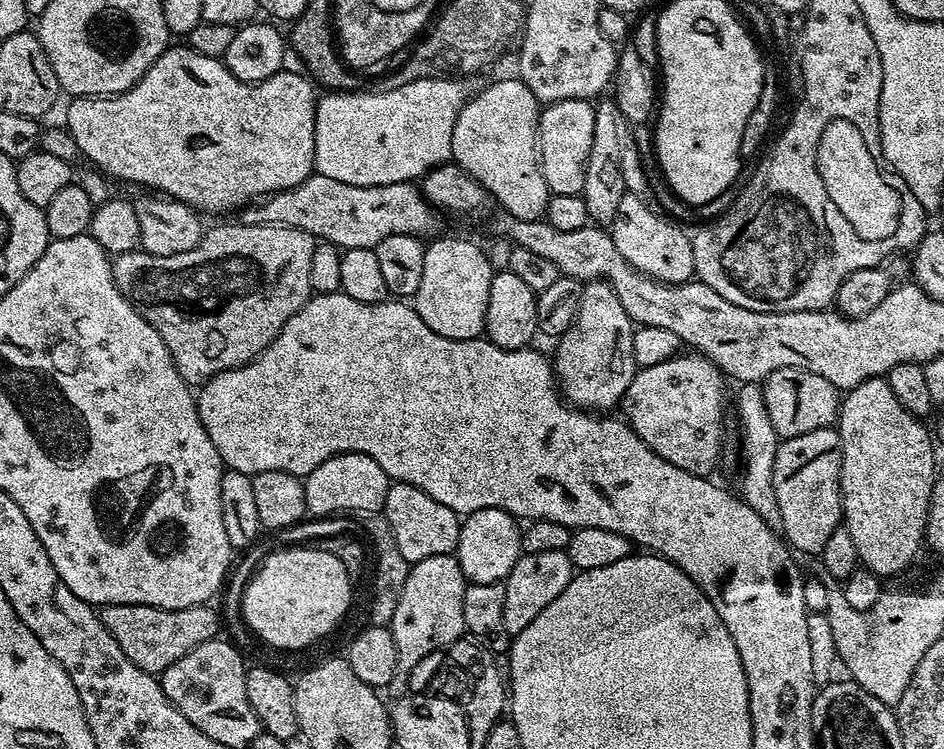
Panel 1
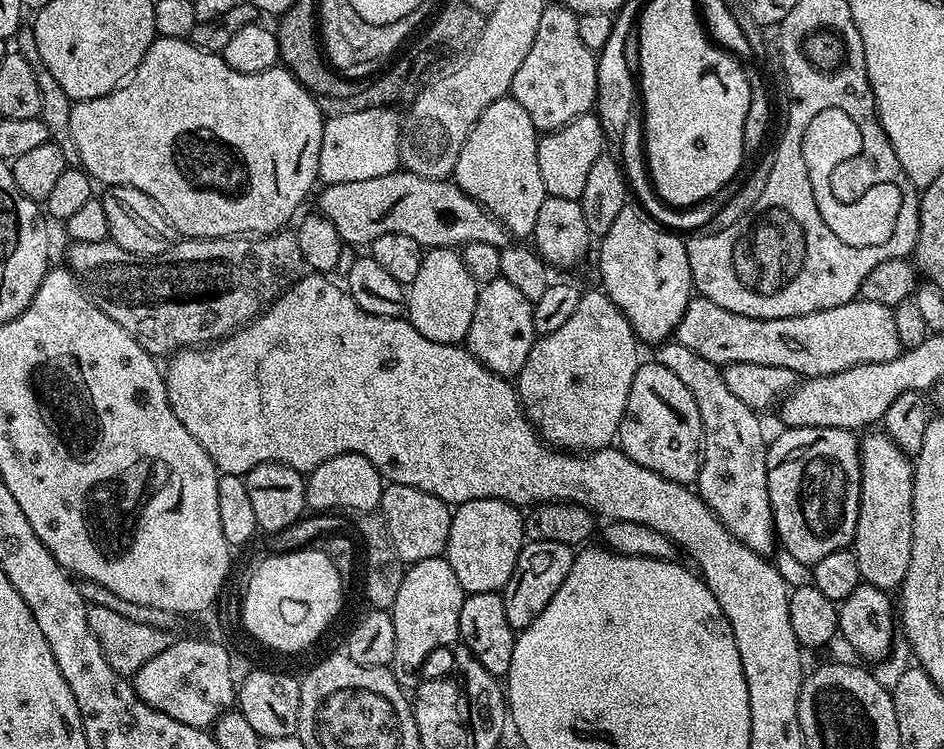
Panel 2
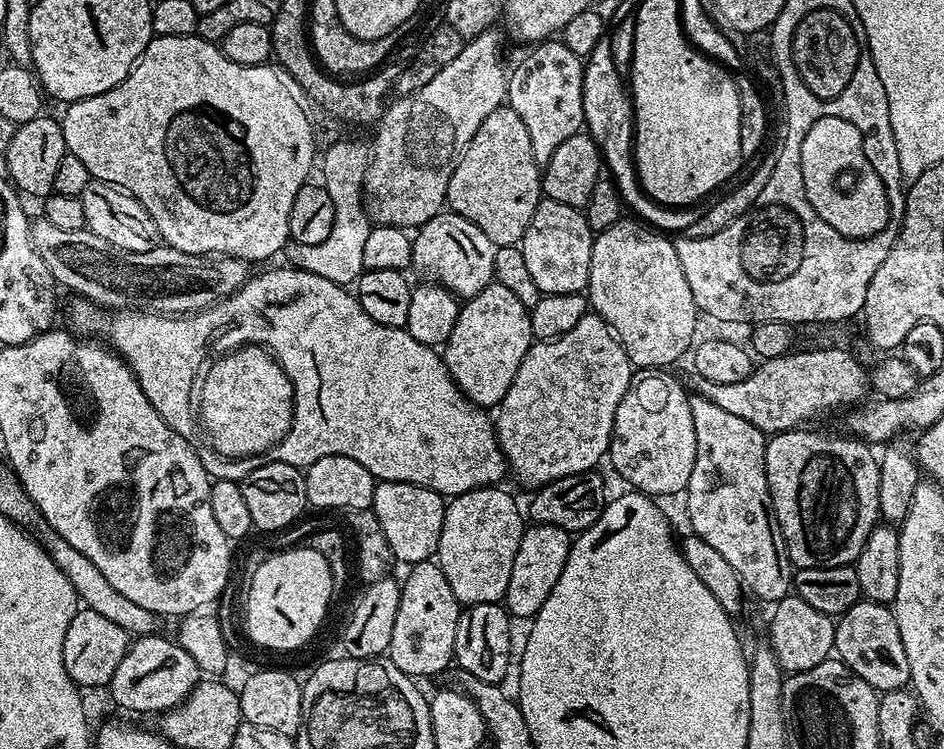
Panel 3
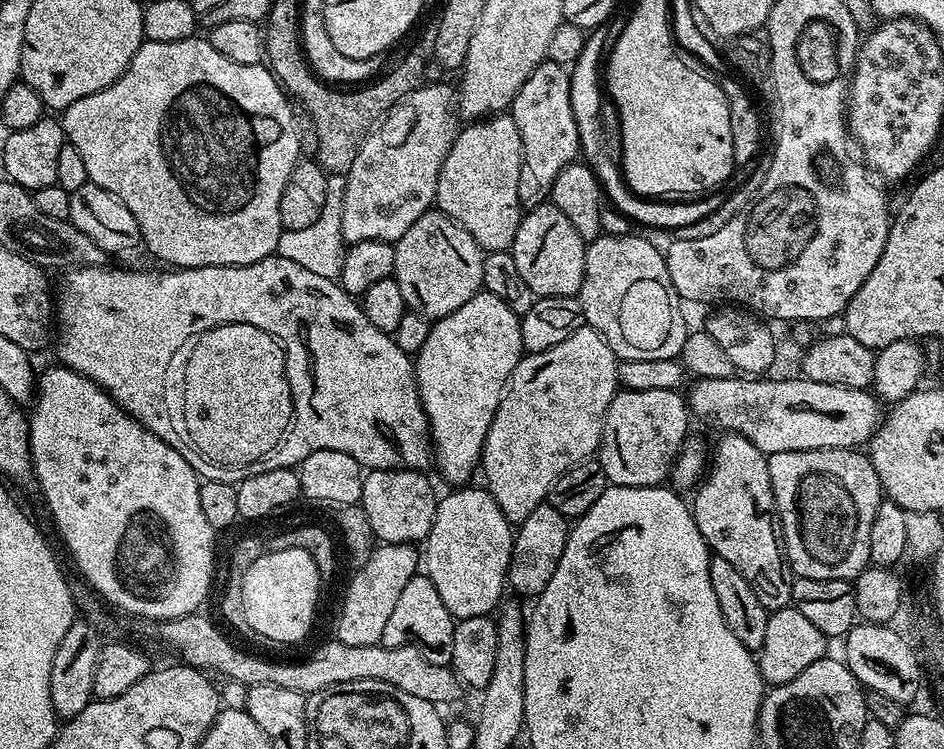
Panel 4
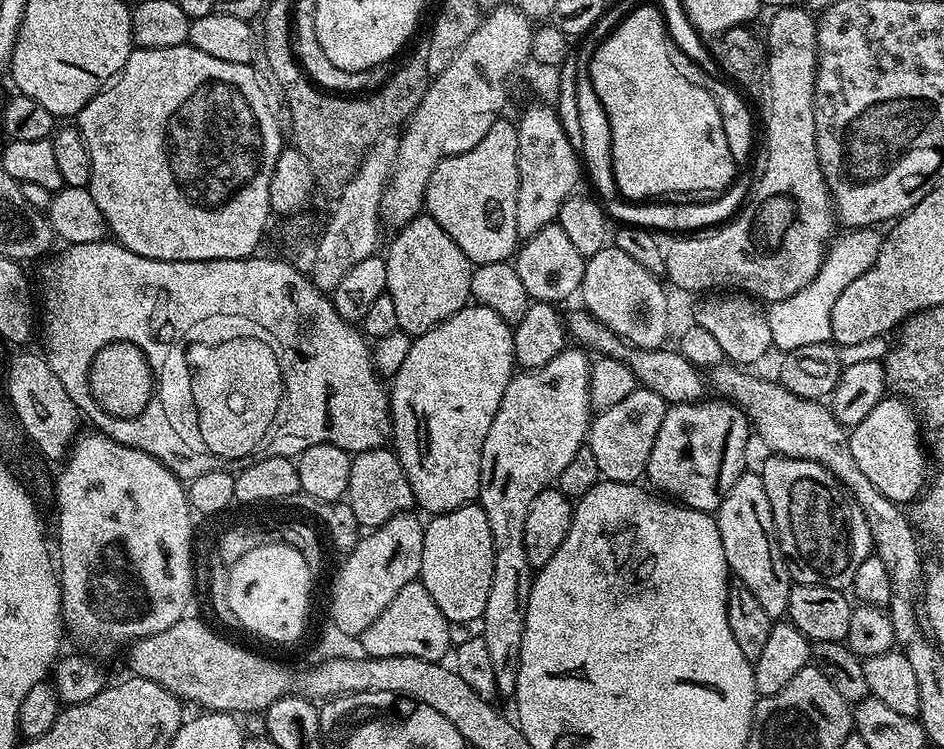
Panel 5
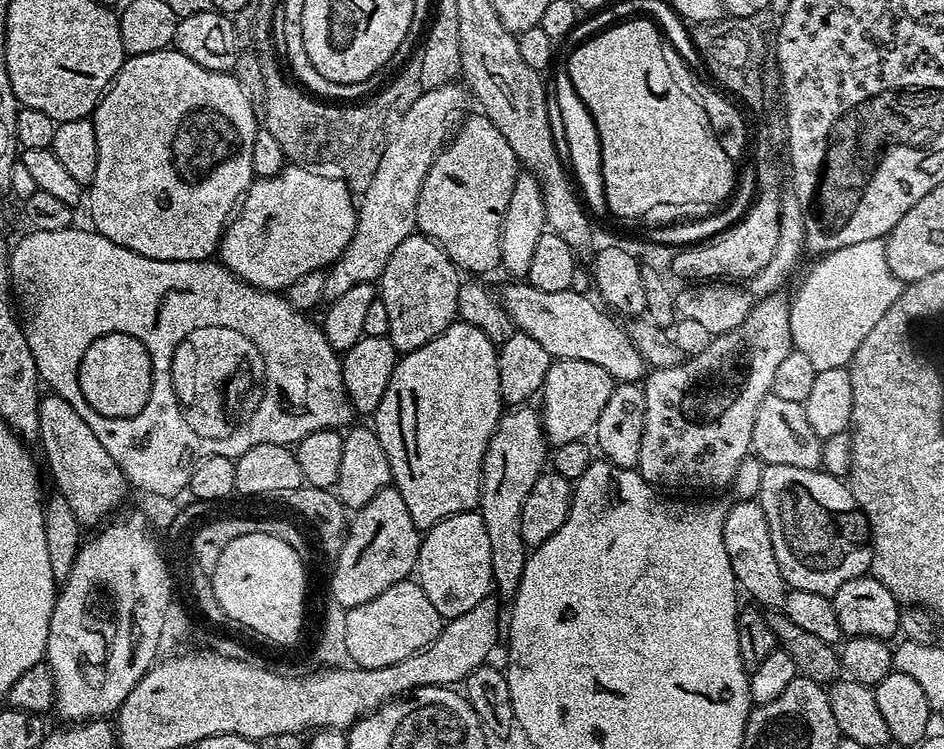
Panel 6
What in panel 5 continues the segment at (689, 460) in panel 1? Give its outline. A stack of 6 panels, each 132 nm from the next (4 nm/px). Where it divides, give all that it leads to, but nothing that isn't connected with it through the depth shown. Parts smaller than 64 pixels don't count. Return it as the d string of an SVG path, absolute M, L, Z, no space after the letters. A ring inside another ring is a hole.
M637 386L622 402L595 413L586 447L594 454L603 479L635 484L647 473L650 450L654 450L654 438L658 438L665 407L663 398L654 394L654 390Z

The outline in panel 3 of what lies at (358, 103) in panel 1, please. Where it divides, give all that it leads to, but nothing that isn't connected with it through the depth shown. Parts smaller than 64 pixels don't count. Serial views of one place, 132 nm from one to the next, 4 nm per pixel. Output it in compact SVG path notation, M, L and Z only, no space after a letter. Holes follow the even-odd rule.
M341 138L334 146L323 149L324 189L330 194L330 202L334 202L334 226L326 242L318 242L314 246L289 243L286 248L288 260L293 269L314 274L318 280L329 280L333 286L352 286L365 271L362 253L366 246L366 238L374 227L367 211L364 196L364 175L368 169L370 152L356 140Z

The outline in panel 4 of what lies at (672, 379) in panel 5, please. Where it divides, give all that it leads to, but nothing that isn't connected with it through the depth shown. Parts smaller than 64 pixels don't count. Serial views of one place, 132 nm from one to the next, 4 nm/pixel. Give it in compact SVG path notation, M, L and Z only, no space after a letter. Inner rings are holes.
M734 374L730 378L706 378L705 380L697 379L696 385L689 392L686 392L686 403L690 409L691 415L696 416L700 420L705 420L708 424L717 424L718 427L724 428L725 433L739 434L745 436L750 442L754 442L754 446L758 446L758 450L763 452L765 456L770 457L774 454L782 454L783 452L801 452L802 450L822 450L823 448L855 448L867 445L872 439L872 435L876 433L882 419L882 404L879 399L871 391L865 389L852 389L840 385L827 385L824 382L814 382L805 378L797 378L798 380L764 380L768 378L745 378L743 375Z

